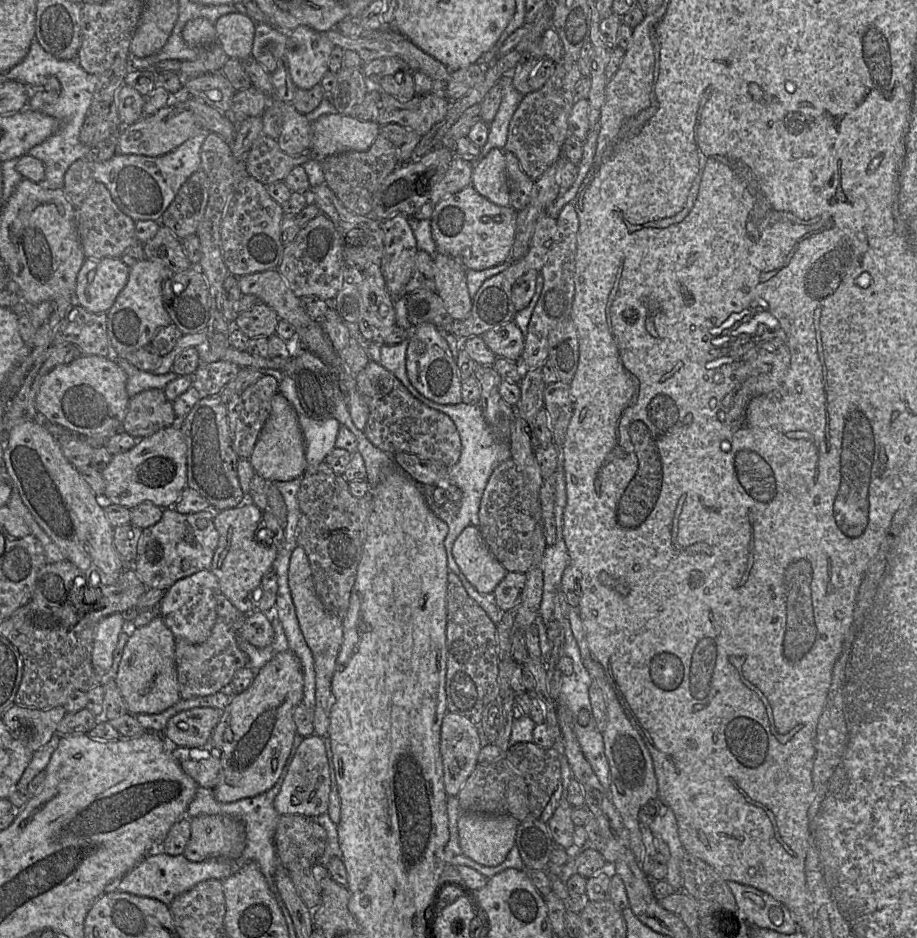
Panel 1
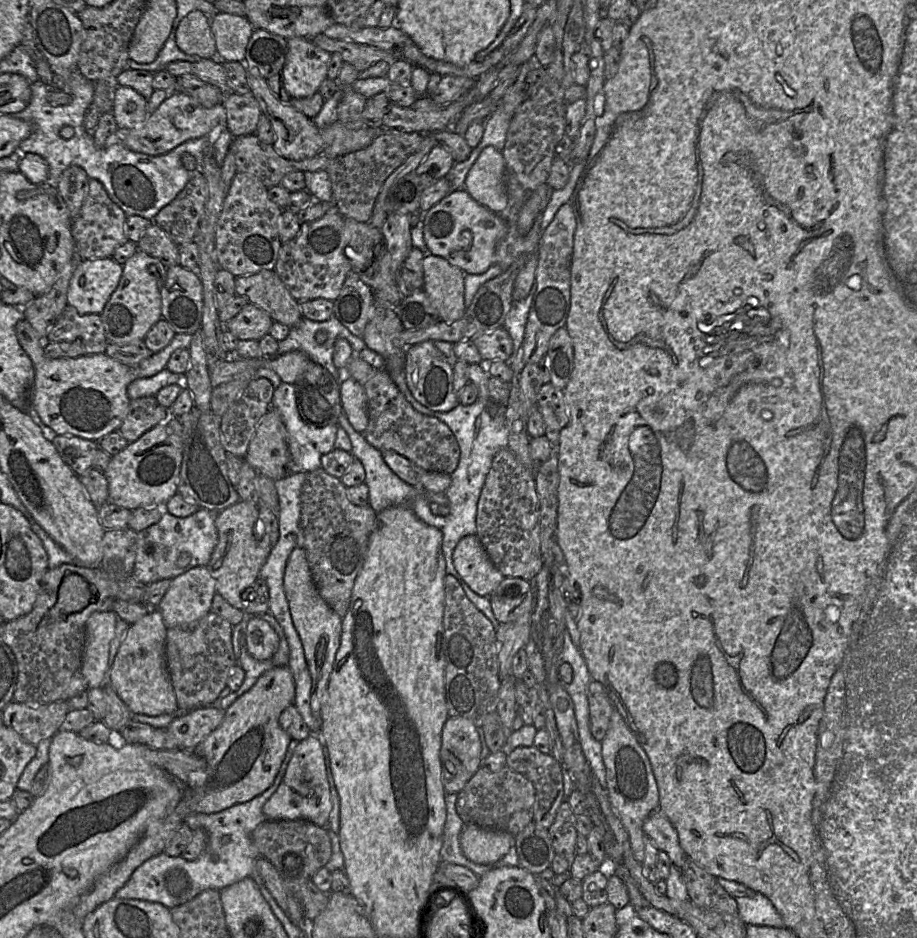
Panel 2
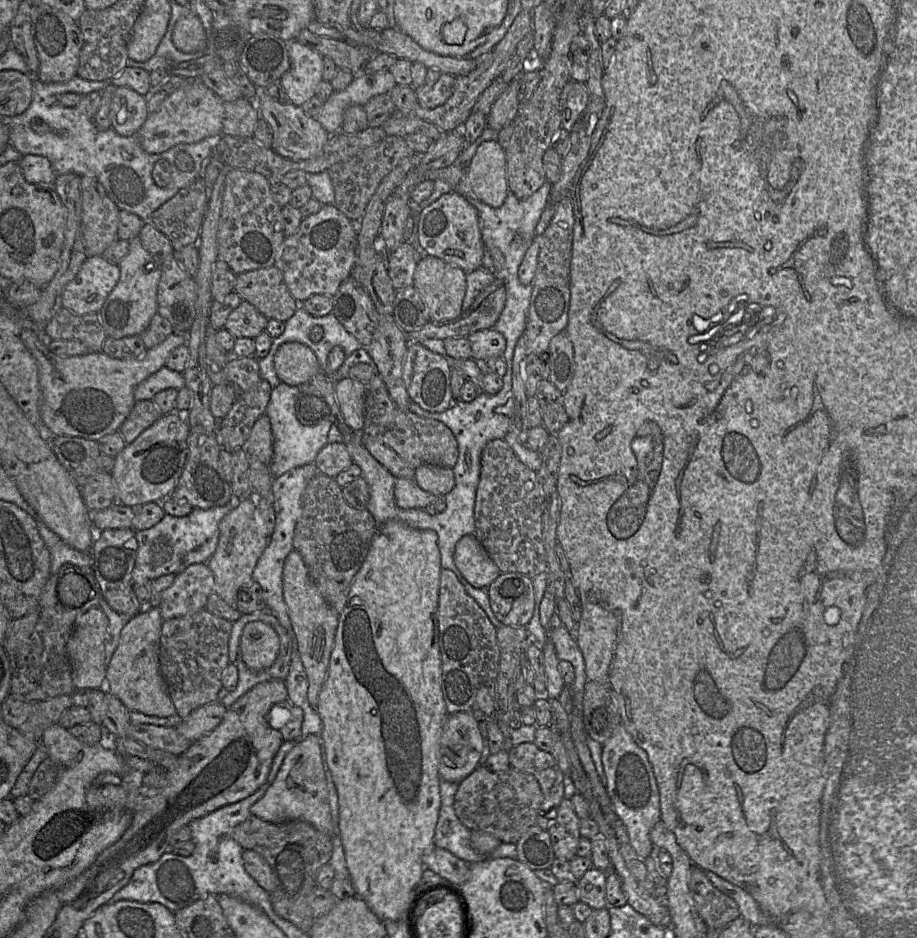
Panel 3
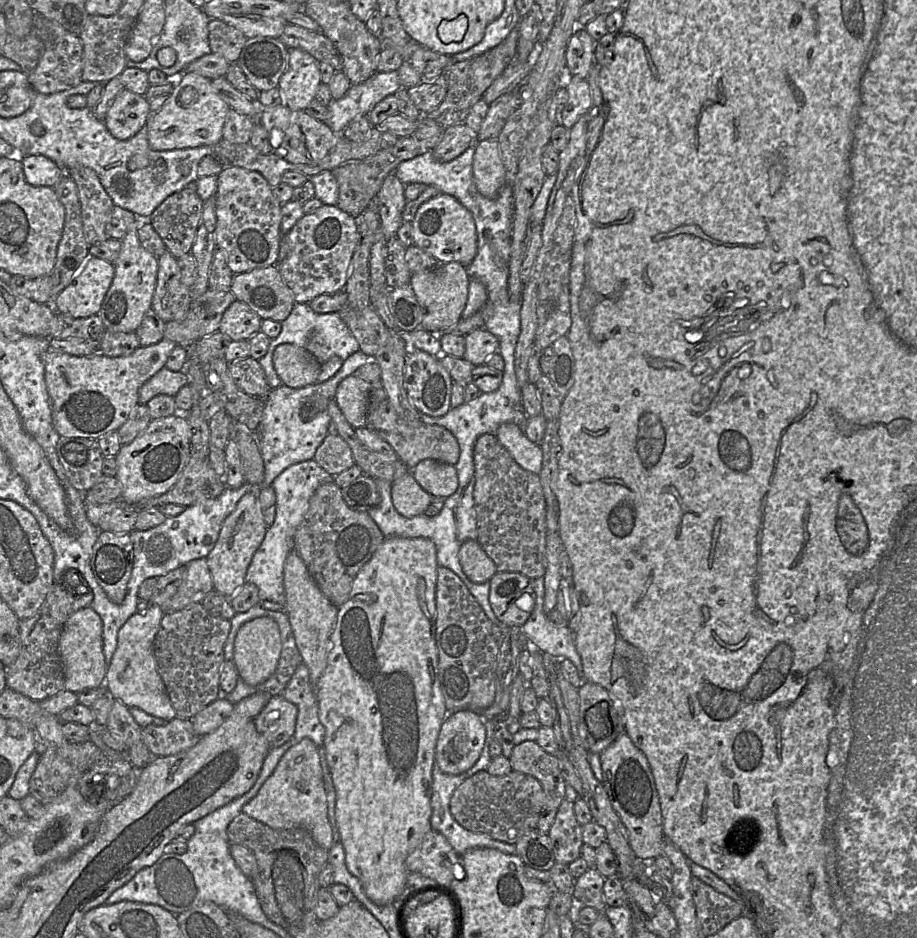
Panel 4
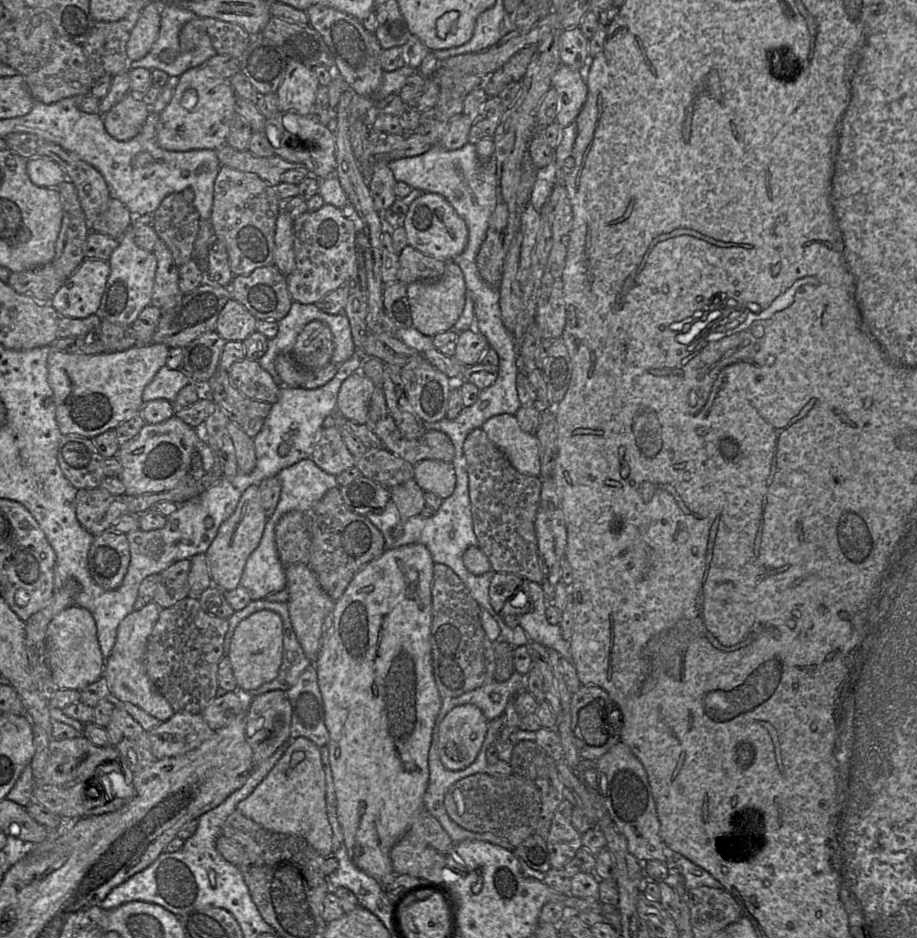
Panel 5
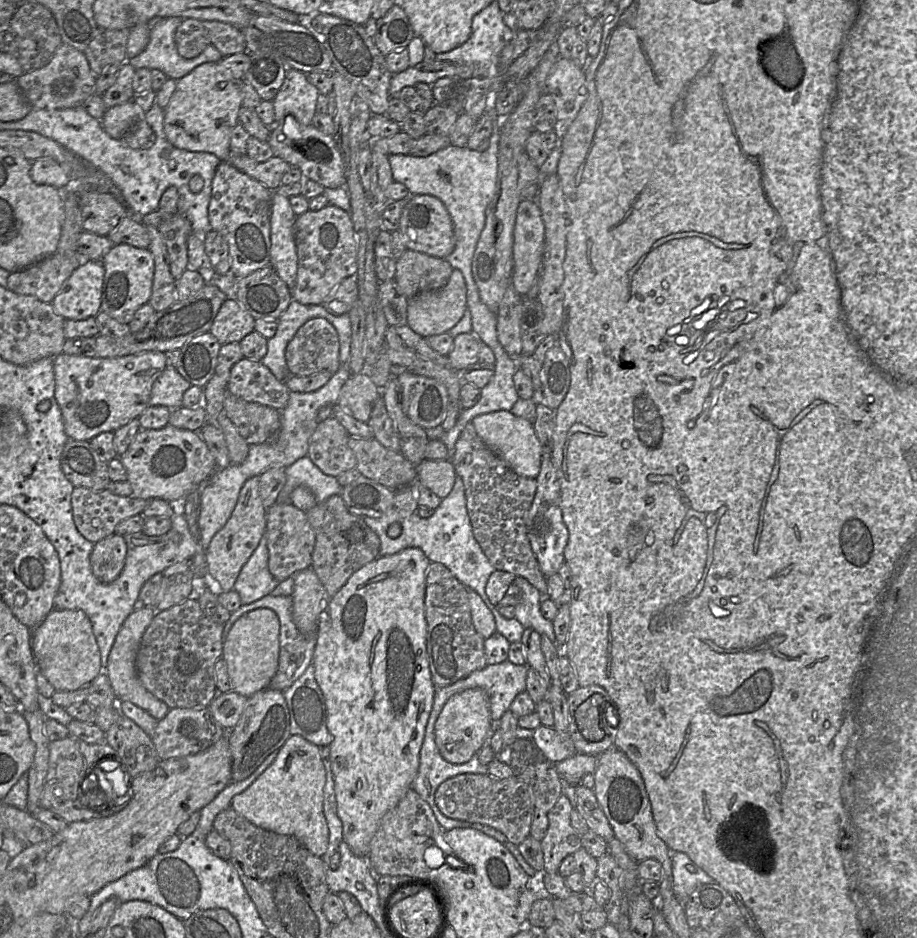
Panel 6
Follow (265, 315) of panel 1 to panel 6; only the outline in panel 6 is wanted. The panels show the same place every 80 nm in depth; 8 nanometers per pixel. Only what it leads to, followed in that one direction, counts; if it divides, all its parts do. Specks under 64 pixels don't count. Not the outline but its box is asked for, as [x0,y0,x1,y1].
[209,296,255,345]

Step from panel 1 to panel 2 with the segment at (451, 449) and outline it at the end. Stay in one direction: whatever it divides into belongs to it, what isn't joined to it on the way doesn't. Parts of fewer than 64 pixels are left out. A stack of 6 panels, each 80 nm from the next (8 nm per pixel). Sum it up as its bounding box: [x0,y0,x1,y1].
[363,369,460,474]

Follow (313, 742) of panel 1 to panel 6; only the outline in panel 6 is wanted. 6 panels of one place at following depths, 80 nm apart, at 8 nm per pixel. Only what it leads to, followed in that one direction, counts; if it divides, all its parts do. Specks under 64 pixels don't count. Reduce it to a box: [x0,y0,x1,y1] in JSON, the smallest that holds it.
[231,735,329,857]

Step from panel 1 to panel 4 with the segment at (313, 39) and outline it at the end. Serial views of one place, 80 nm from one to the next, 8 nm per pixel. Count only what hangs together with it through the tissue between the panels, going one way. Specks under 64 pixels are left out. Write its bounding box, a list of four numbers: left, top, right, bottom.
[278,48,321,111]

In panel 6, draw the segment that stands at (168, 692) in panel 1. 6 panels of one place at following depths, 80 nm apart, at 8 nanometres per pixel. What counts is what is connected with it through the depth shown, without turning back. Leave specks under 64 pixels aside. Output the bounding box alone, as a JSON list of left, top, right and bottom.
[104,607,170,721]

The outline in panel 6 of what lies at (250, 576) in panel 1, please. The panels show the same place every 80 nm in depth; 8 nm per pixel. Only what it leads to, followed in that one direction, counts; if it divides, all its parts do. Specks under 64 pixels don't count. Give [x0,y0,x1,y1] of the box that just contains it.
[205,476,266,592]

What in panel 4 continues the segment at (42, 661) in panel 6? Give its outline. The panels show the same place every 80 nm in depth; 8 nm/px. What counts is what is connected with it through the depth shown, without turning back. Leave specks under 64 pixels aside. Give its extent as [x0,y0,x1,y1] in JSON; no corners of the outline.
[59,607,106,693]

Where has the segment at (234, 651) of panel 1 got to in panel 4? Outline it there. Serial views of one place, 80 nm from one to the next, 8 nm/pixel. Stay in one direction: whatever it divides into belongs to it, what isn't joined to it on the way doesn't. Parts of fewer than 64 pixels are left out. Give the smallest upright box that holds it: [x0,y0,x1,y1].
[154,603,230,719]

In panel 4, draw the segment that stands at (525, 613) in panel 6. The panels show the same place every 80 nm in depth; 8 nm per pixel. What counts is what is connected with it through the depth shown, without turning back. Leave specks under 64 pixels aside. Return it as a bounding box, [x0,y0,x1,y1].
[521,576,582,677]

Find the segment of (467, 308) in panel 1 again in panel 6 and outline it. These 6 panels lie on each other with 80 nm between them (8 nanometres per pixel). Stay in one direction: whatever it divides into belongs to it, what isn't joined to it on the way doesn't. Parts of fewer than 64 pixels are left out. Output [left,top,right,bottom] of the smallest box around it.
[407,269,467,338]

